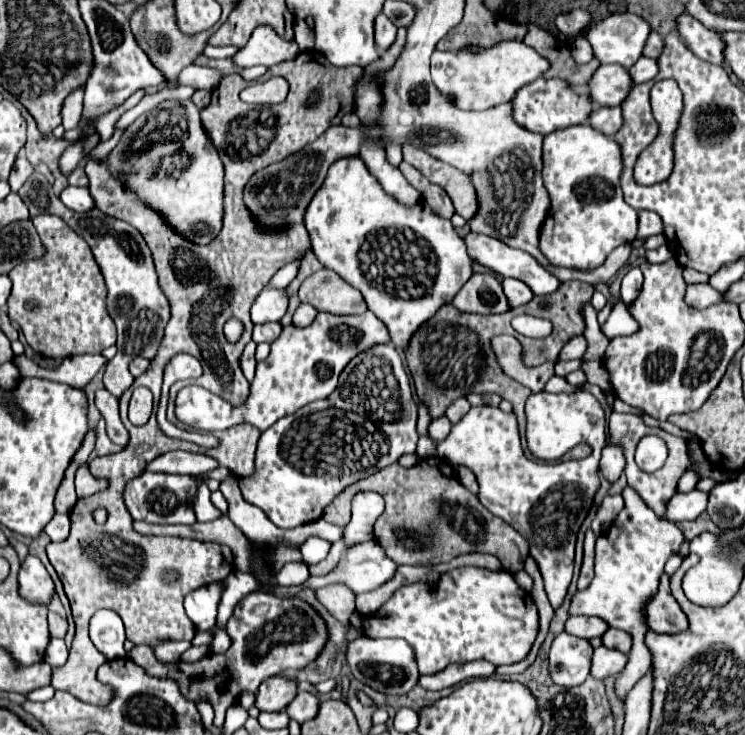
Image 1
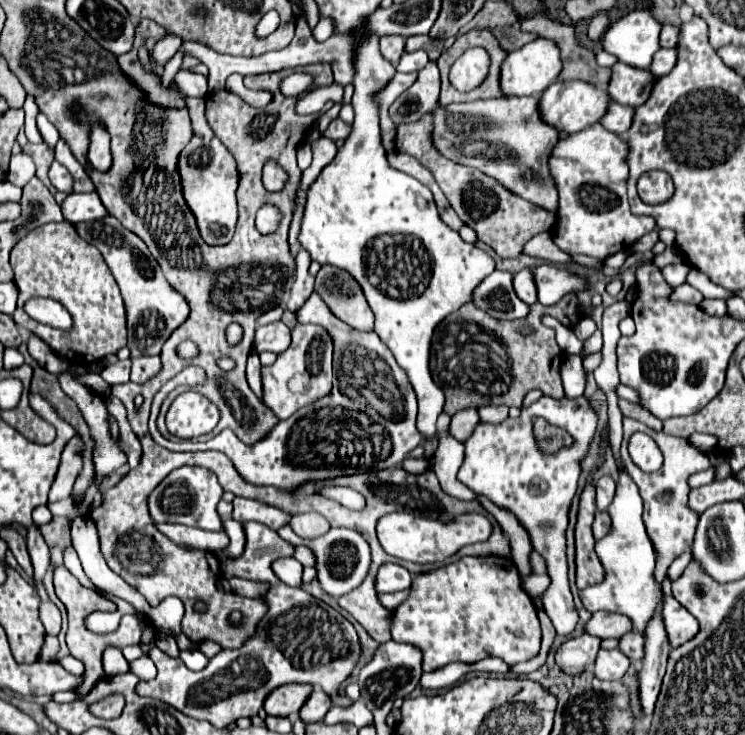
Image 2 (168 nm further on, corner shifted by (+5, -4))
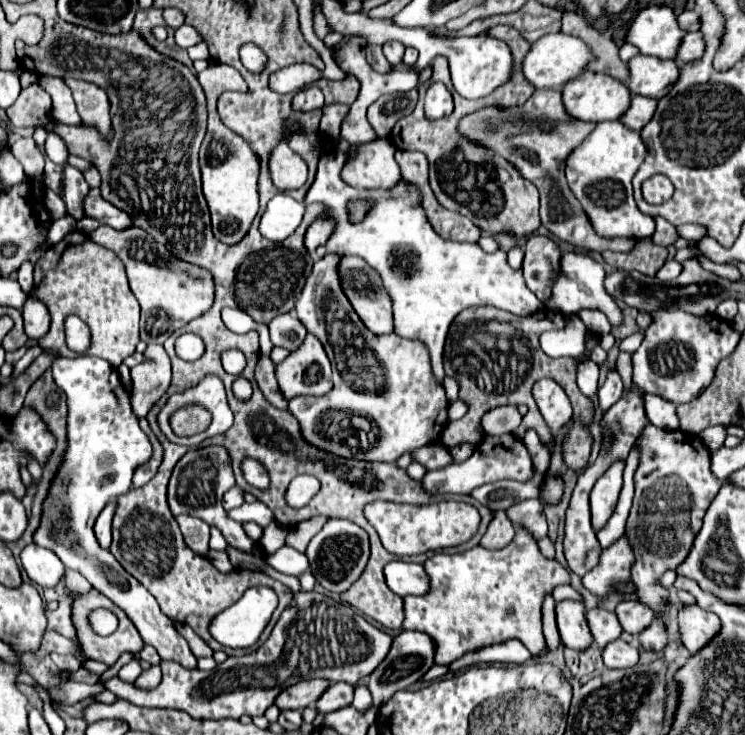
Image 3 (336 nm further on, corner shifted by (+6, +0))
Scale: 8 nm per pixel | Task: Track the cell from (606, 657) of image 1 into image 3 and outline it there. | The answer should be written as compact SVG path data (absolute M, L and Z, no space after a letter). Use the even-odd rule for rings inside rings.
M613 640L603 650L603 662L611 670L619 670L619 668L623 668L627 664L629 666L635 666L637 660L639 660L637 648L633 648L631 644L627 644L623 640Z

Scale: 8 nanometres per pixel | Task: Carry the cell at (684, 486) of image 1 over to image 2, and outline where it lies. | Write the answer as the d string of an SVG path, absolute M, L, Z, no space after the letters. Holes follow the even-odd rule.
M714 468L698 472L698 474L694 474L690 478L690 488L698 488L698 486L704 486L704 484L710 484L710 482L714 482L714 478L716 478L716 470Z

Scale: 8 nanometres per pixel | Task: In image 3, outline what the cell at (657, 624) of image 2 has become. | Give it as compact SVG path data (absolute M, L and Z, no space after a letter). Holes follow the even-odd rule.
M647 424L641 436L635 440L635 446L639 448L639 466L635 470L635 498L631 514L653 518L637 520L635 526L627 526L627 536L635 550L635 596L639 602L645 602L645 606L653 606L653 614L657 614L655 622L661 622L671 632L675 626L677 610L669 606L671 594L659 584L659 580L665 570L677 568L687 558L693 538L701 528L703 514L709 508L709 502L717 496L717 490L723 482L711 476L709 450L695 434L685 434L681 430L663 430Z

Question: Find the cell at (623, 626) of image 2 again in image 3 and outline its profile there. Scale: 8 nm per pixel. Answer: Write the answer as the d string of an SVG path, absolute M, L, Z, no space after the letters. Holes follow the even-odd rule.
M637 600L621 602L615 608L615 614L617 614L617 620L621 622L621 628L629 634L637 634L653 622L653 612L647 606L639 604Z

